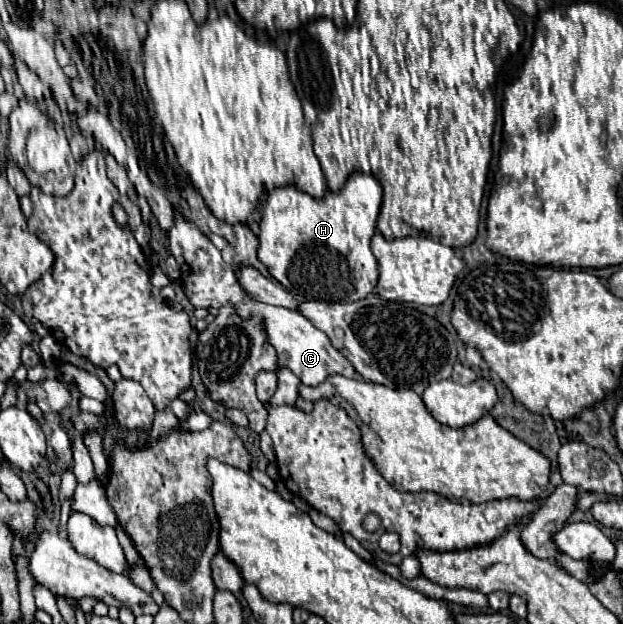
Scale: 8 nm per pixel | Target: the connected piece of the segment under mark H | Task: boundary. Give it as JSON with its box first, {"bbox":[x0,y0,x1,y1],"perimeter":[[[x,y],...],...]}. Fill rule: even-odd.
{"bbox":[259,171,381,301],"perimeter":[[[353,171],[341,191],[311,197],[295,185],[275,187],[261,203],[259,261],[299,301],[359,301],[377,285],[377,261],[369,241],[381,207],[379,181]]]}

